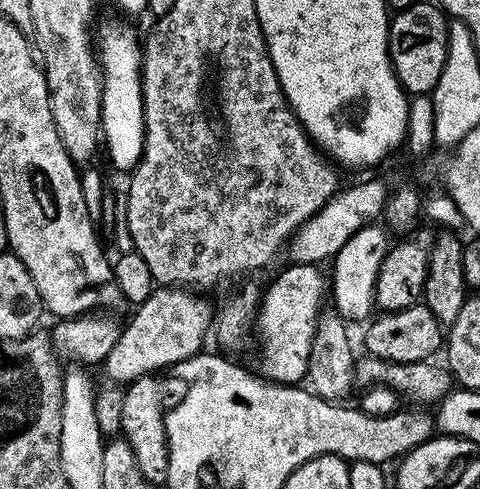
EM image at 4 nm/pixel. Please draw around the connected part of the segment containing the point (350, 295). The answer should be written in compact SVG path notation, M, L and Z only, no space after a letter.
M373 223L367 225L362 231L358 231L338 251L331 262L332 277L330 273L330 301L334 304L335 312L339 313L345 321L355 323L367 322L373 316L376 304L376 280L378 271L382 267L382 261L386 259L390 248L390 233L383 224Z

